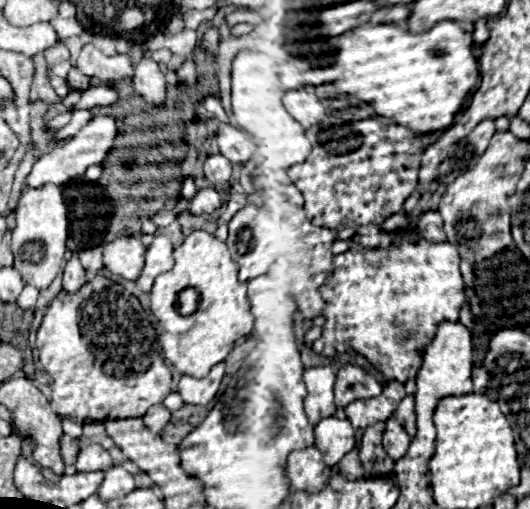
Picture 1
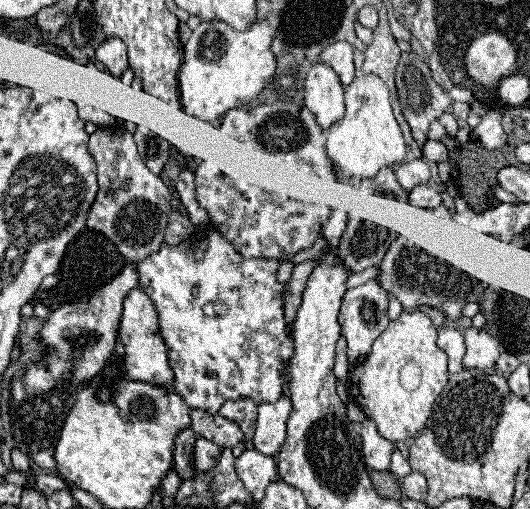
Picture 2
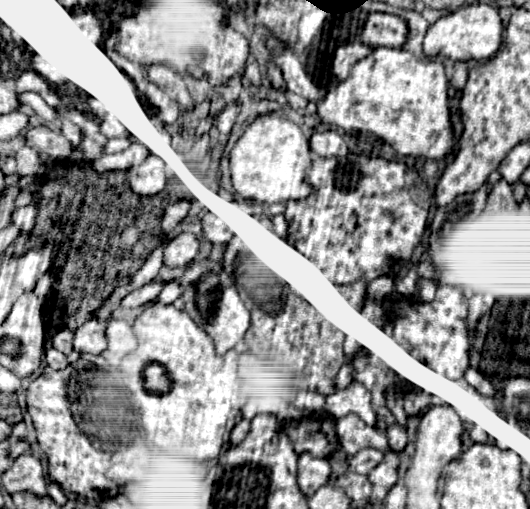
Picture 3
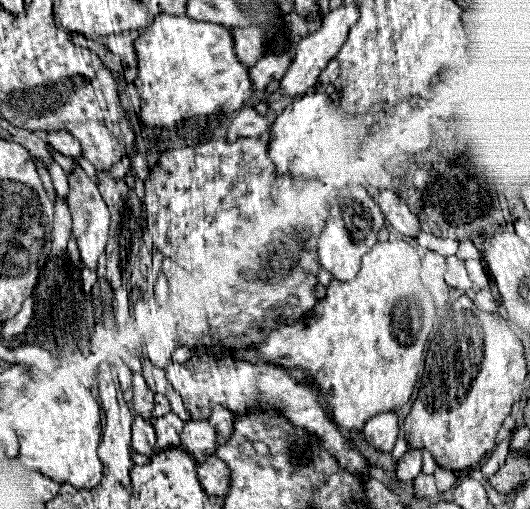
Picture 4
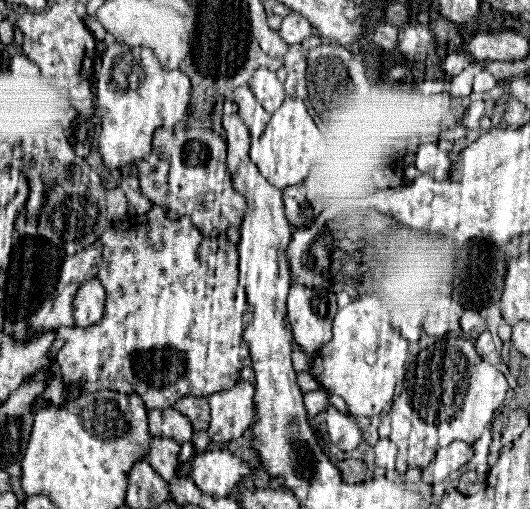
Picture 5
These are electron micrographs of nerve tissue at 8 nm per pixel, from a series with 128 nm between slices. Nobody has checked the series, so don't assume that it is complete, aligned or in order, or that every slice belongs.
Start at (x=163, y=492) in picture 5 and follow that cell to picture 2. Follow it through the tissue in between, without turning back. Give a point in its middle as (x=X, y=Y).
(x=184, y=443)

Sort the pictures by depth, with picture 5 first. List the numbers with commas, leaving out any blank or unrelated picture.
5, 2, 1, 3, 4

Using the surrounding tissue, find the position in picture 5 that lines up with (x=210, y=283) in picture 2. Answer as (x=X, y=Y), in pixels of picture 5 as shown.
(x=158, y=270)

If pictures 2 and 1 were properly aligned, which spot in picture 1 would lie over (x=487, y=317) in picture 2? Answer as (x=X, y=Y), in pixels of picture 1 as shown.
(x=126, y=226)

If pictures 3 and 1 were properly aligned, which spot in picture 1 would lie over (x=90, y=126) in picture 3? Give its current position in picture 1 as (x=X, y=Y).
(x=98, y=38)

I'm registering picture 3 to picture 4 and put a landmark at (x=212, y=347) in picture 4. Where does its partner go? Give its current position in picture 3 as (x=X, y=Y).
(x=316, y=398)

